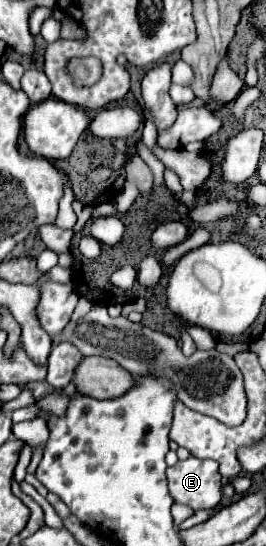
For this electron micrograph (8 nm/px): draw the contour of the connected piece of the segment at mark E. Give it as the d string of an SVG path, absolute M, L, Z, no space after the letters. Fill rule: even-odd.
M189 457L187 461L177 461L177 465L167 469L167 483L173 501L179 505L189 505L191 509L213 509L221 501L221 475L215 461L201 461L195 457Z

